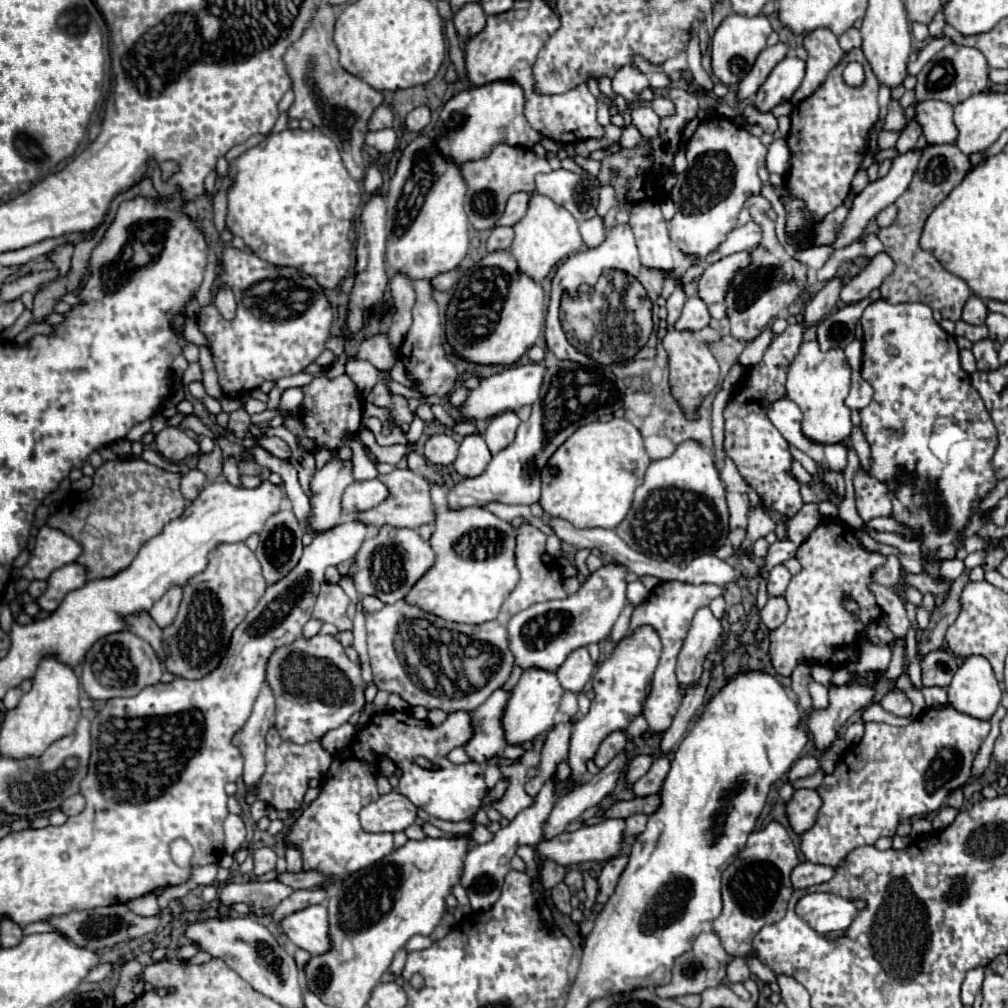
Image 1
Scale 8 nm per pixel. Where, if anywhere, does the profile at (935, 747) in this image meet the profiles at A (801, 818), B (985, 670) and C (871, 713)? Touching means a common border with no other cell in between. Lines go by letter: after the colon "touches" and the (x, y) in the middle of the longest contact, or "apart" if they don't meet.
A: touches (817, 811)
B: touches (967, 714)
C: touches (889, 723)

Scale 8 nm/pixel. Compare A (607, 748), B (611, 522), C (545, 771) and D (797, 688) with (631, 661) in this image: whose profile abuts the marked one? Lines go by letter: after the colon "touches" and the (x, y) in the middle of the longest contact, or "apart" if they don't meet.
A: touches (604, 739)
B: apart
C: touches (569, 741)
D: apart

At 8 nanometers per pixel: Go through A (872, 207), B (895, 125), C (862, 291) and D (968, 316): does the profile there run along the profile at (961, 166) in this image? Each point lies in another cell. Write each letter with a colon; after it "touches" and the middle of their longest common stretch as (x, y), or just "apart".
A: touches (911, 179)
B: apart
C: touches (893, 269)
D: touches (964, 306)

